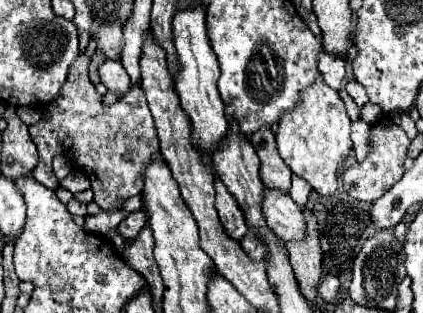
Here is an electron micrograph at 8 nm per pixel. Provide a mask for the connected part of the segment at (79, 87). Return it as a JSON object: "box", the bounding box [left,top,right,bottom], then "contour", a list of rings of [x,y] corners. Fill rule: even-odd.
{"box":[29,52,159,210],"contour":[[[87,52],[77,56],[59,98],[43,110],[43,114],[57,114],[57,120],[43,116],[37,124],[29,126],[29,136],[37,146],[39,162],[49,164],[55,154],[63,154],[70,160],[71,166],[87,174],[91,180],[97,206],[101,206],[101,210],[117,210],[127,198],[141,194],[141,172],[145,170],[147,158],[159,152],[159,140],[143,90],[139,86],[131,88],[113,106],[103,106],[103,96],[95,90],[87,76],[89,62],[91,58]]]}

